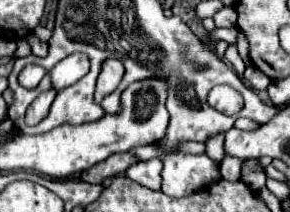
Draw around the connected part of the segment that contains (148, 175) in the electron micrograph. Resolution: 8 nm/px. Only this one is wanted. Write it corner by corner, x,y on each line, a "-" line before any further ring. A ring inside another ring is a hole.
152,159
152,161
140,161
138,165
130,167
126,171
126,175
136,181
138,185
144,185
152,191
160,191
160,183
162,183
162,161
160,159

